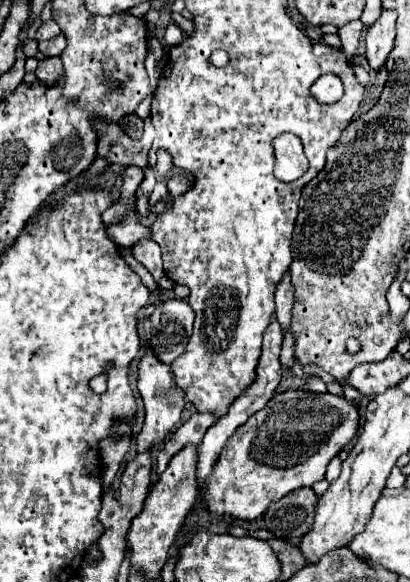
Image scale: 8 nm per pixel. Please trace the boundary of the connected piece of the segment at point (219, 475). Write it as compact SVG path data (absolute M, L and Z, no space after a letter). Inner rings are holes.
M284 392L268 400L268 404L256 412L244 426L240 426L234 436L224 446L224 454L220 454L220 462L216 462L216 470L212 470L212 478L208 478L208 510L214 516L232 516L240 520L254 520L264 510L280 500L284 494L292 490L312 486L322 480L326 474L328 462L346 446L350 446L360 428L358 406L330 392Z

